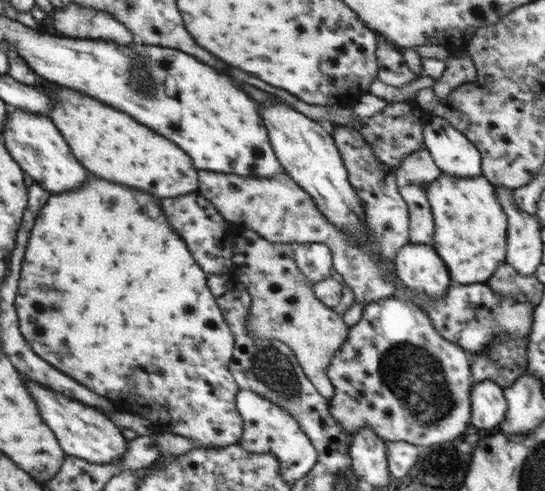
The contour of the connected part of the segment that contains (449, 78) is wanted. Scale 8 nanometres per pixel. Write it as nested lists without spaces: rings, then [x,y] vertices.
[[[468,53],[464,57],[454,57],[451,54],[449,60],[442,76],[431,87],[435,98],[442,104],[446,103],[447,96],[456,87],[464,83],[472,83],[477,77],[477,68]]]

